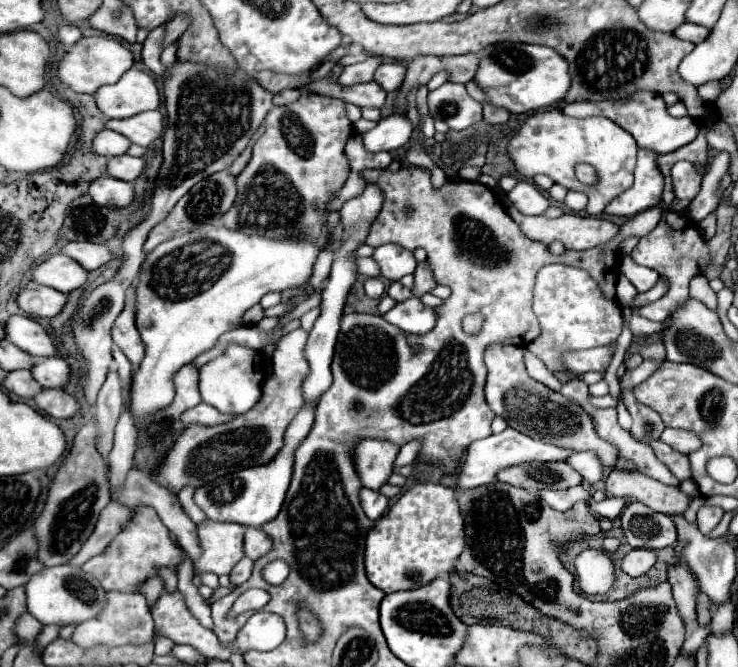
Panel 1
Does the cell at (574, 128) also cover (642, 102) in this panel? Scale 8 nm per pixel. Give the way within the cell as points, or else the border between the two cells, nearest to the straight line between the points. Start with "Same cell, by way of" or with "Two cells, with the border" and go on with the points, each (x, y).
Two cells, with the border (560, 107), (560, 110), (566, 116), (573, 119), (587, 119), (587, 117), (592, 116), (606, 117), (633, 136)

